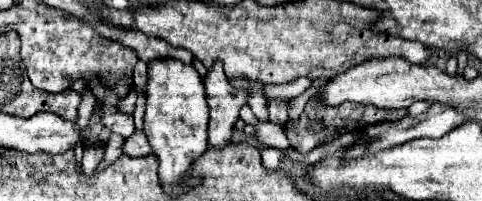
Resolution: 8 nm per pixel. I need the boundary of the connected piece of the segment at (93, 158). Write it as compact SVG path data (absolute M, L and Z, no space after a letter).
M87 144L85 150L83 150L83 160L81 160L83 172L85 172L85 174L87 174L87 172L93 172L93 170L99 166L99 162L103 160L103 154L105 154L105 146Z

